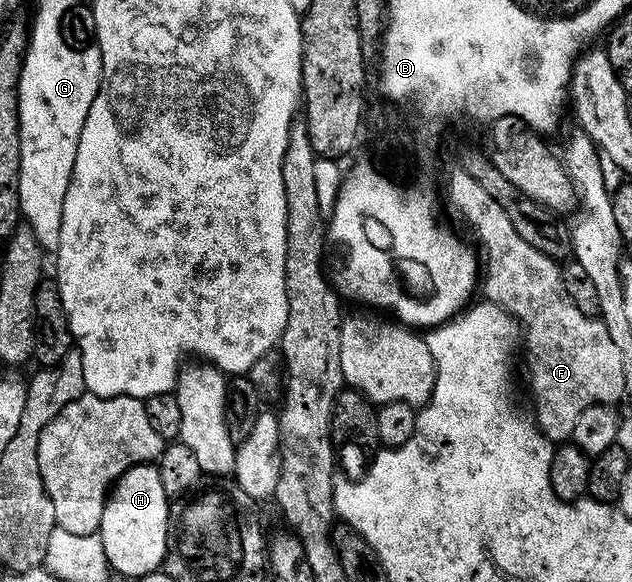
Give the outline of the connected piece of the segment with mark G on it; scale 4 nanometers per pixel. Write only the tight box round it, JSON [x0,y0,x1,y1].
[17,22,101,252]

